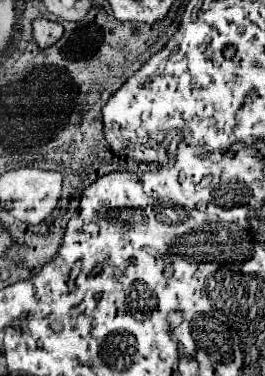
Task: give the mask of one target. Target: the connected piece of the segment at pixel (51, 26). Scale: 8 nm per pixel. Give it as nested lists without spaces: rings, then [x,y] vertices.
[[[49,19],[33,21],[33,39],[41,49],[59,41],[61,35],[63,35],[63,27],[57,21],[49,21]]]

